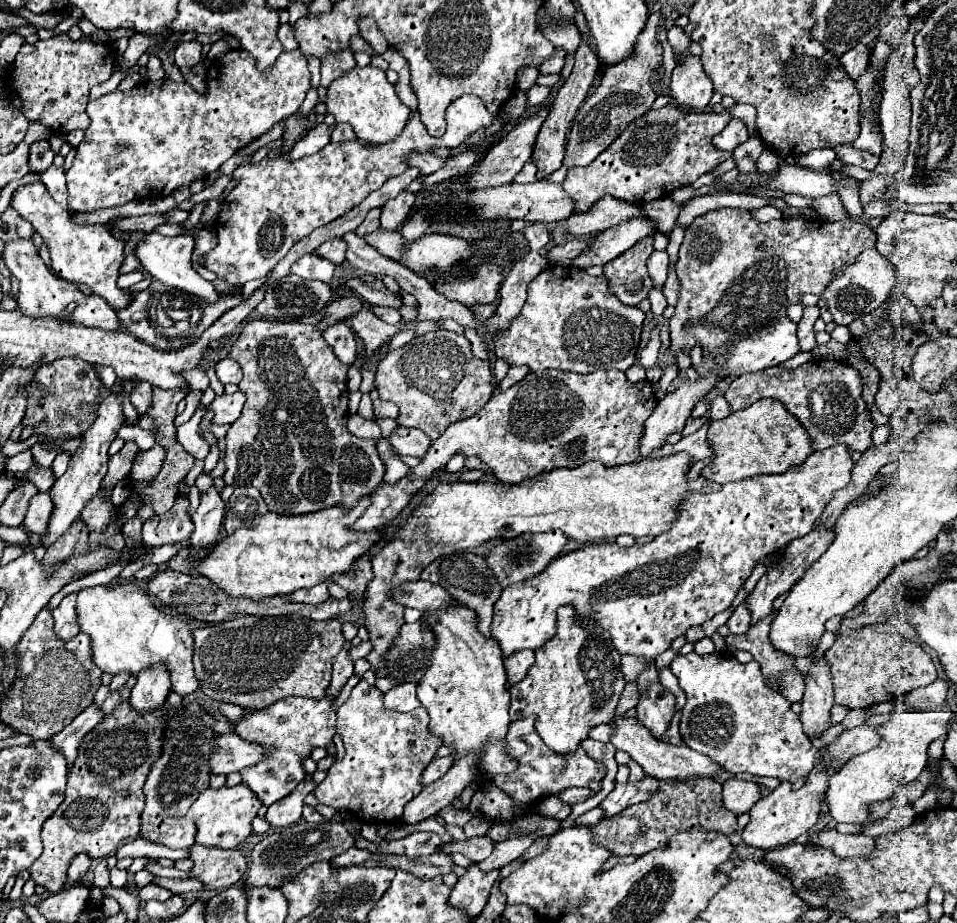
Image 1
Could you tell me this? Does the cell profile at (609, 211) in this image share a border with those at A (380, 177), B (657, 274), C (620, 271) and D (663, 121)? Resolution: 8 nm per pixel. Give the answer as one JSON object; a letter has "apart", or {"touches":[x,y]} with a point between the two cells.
{"A":"apart","B":"apart","C":"apart","D":{"touches":[611,197]}}

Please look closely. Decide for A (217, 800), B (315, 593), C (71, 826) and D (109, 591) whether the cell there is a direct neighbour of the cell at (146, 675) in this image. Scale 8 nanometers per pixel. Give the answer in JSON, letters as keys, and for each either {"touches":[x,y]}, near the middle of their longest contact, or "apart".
{"A":"apart","B":"apart","C":{"touches":[143,710]},"D":{"touches":[166,666]}}

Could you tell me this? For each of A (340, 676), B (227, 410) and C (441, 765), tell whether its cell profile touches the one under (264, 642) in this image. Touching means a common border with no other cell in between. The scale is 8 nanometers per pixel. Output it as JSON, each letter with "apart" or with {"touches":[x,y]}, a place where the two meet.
{"A":{"touches":[331,668]},"B":"apart","C":"apart"}

